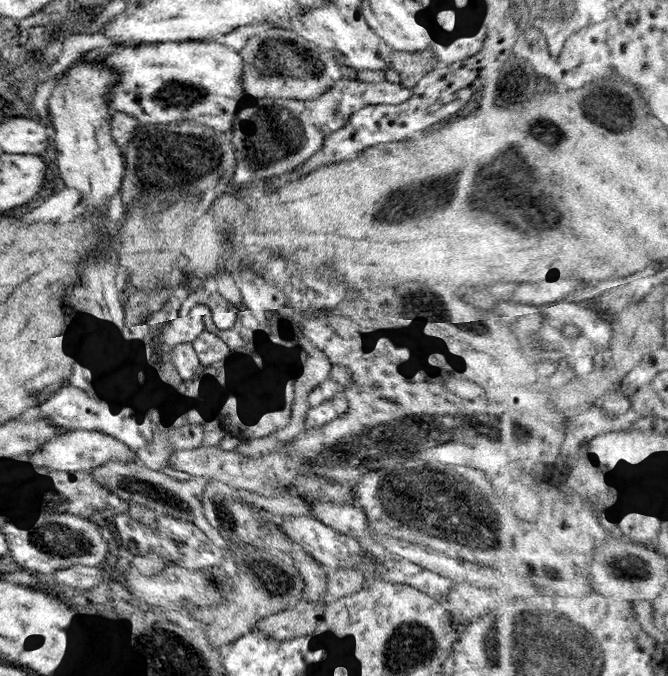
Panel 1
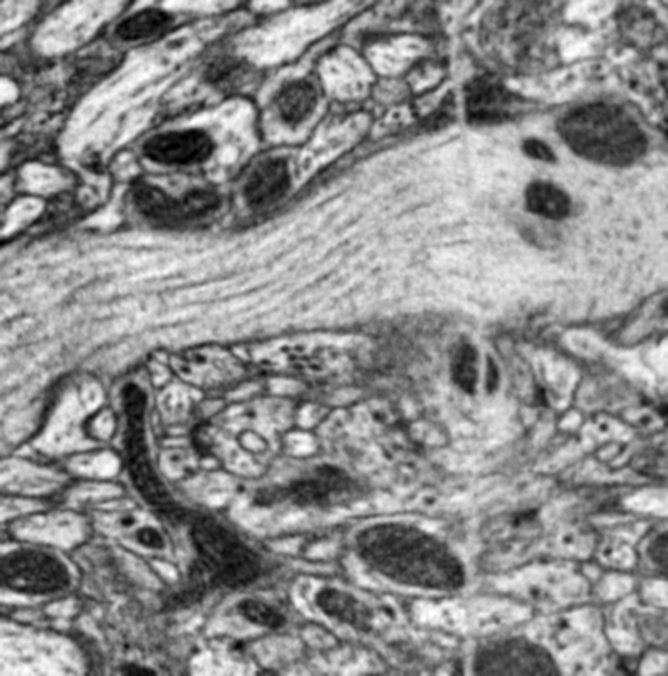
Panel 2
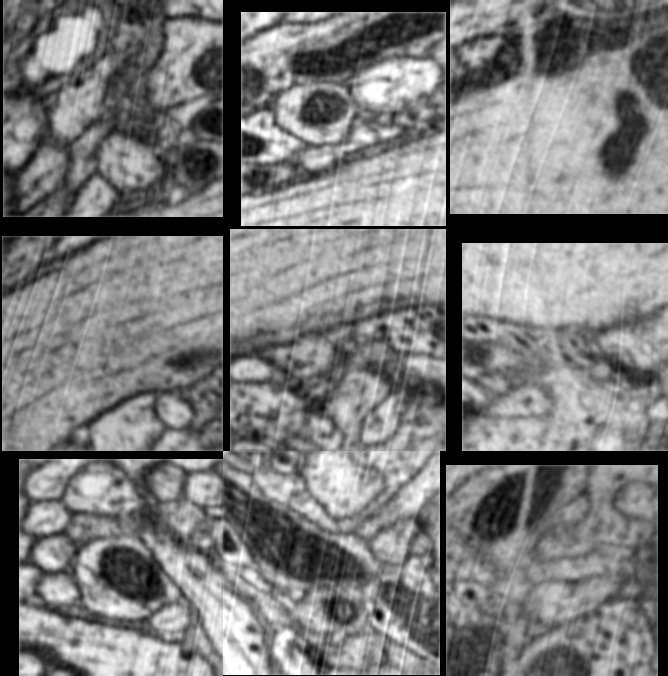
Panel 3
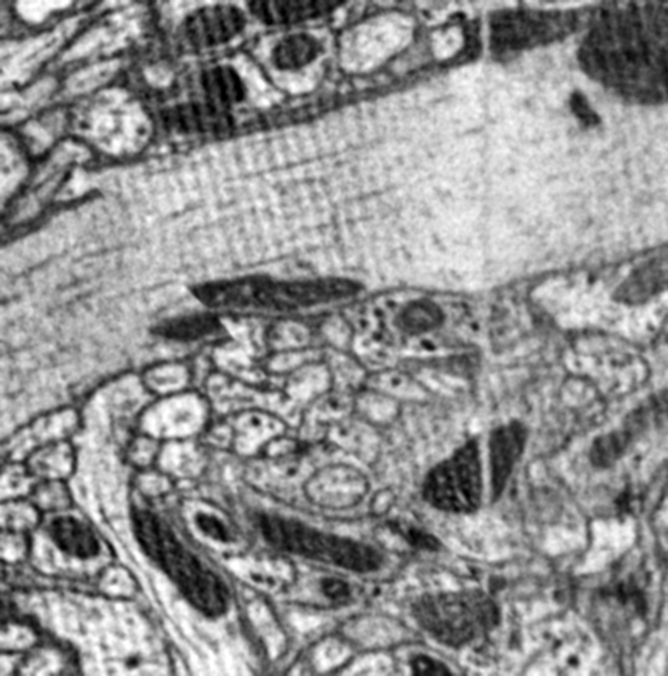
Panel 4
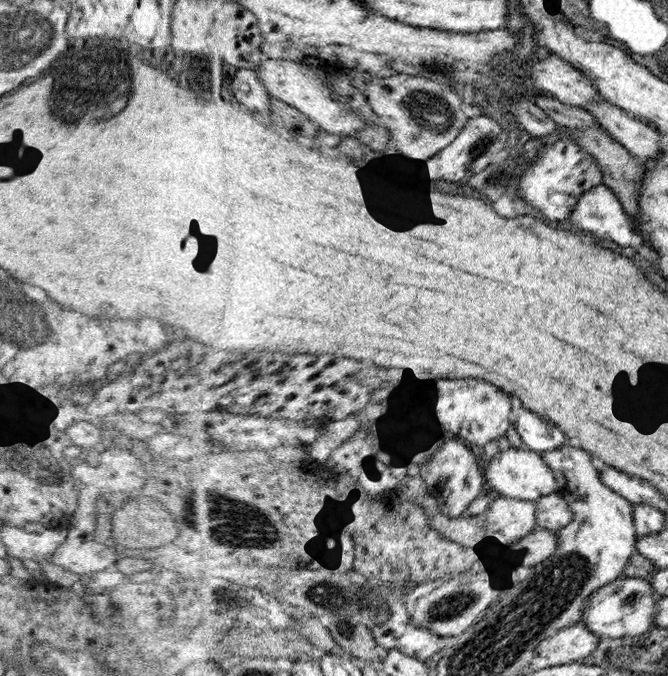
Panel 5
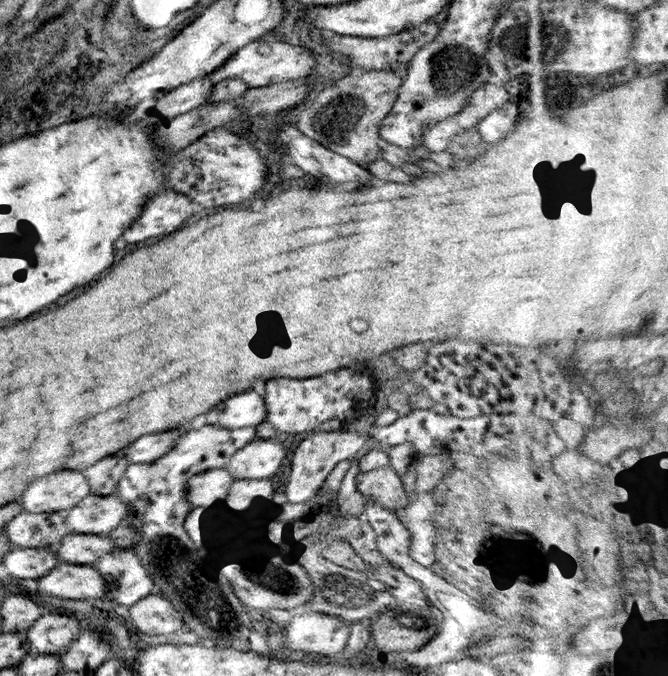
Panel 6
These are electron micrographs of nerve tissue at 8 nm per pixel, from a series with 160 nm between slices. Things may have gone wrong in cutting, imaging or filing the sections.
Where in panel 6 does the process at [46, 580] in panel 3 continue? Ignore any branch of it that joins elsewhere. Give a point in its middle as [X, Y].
[69, 582]

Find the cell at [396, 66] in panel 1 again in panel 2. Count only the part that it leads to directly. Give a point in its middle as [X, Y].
[386, 90]

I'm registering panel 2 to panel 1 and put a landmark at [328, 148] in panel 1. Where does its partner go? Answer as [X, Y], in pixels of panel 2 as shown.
[324, 181]

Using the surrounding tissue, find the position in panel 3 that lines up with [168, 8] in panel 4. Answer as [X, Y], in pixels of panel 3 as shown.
[185, 46]

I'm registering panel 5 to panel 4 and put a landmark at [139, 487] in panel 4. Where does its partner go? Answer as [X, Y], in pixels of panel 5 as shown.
[565, 553]

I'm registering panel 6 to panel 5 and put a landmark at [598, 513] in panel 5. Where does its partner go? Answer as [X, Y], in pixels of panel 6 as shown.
[143, 489]

